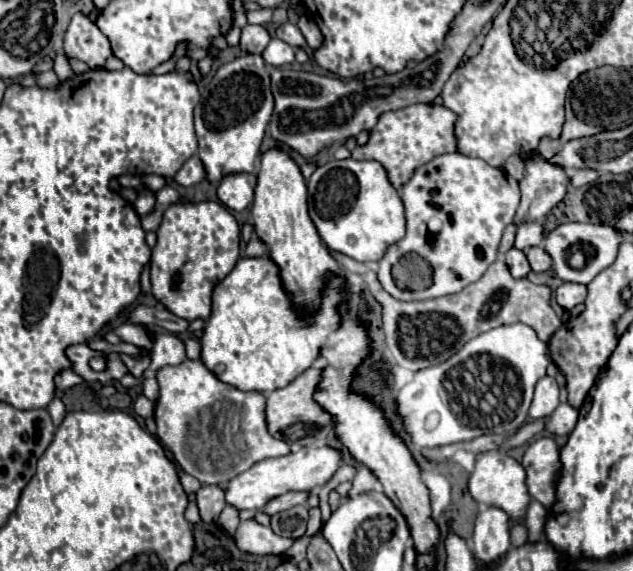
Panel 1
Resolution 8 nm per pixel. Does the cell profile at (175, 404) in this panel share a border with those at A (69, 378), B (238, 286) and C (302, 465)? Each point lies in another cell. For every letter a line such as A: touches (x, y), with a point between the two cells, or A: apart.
A: apart
B: touches (225, 383)
C: touches (257, 462)

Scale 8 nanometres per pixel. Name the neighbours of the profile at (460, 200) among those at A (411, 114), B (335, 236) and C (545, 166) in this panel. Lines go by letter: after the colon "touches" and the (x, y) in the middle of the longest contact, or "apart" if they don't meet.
A: touches (423, 164)
B: touches (405, 226)
C: touches (519, 201)

